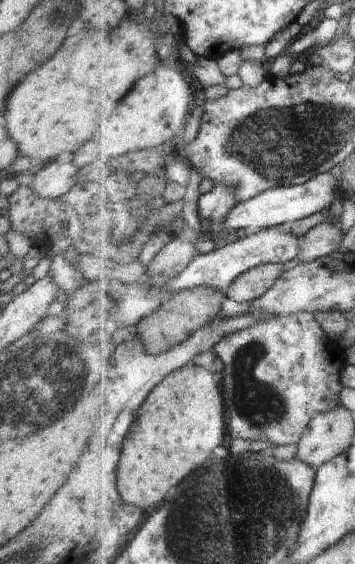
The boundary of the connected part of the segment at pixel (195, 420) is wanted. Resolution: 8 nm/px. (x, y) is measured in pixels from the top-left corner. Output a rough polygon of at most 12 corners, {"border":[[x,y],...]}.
{"border":[[189,364],[127,436],[123,498],[159,506],[227,436],[216,372]]}

